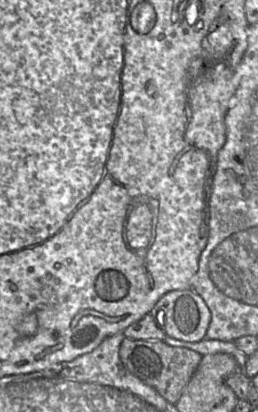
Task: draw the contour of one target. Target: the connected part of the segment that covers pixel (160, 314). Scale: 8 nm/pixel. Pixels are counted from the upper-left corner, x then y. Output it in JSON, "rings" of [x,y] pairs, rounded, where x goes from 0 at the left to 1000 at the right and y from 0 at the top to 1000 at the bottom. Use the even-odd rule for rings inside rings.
{"rings":[[[740,699],[640,711],[578,762],[640,813],[717,830],[787,825],[818,774],[802,740]]]}

